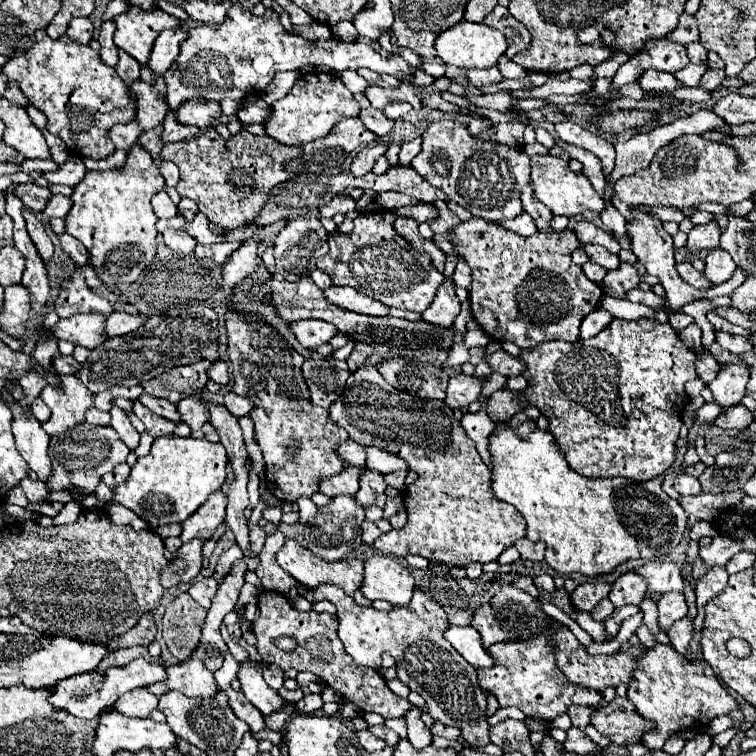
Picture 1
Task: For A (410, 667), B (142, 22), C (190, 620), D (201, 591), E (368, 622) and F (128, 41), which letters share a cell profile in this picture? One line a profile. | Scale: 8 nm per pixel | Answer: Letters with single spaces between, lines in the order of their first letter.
A E
B F
C
D

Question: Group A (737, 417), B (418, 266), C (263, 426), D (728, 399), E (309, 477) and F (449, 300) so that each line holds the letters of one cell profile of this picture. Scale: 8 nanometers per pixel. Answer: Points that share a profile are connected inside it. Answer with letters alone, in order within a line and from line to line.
A
B
C E
D
F

